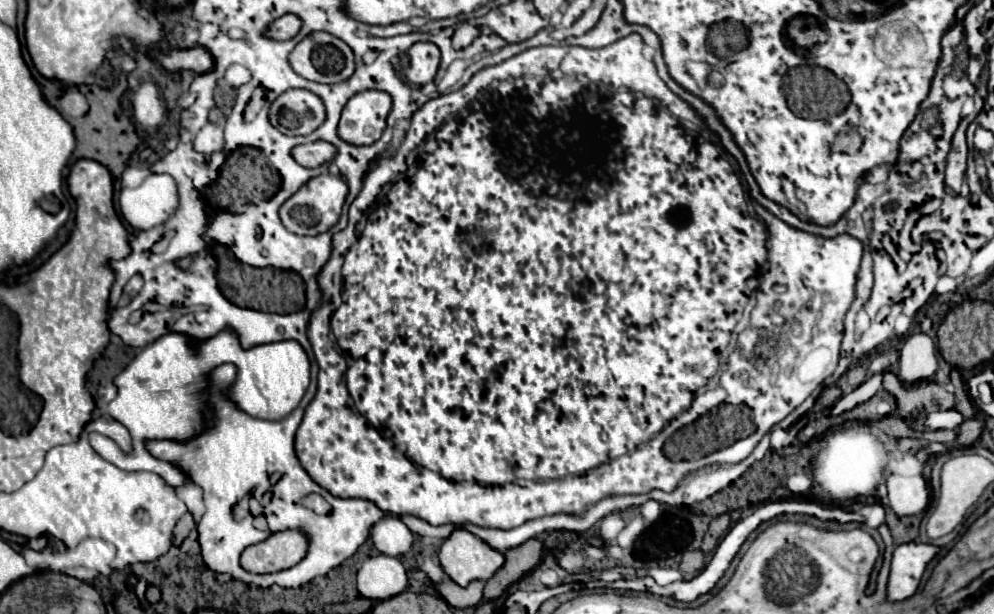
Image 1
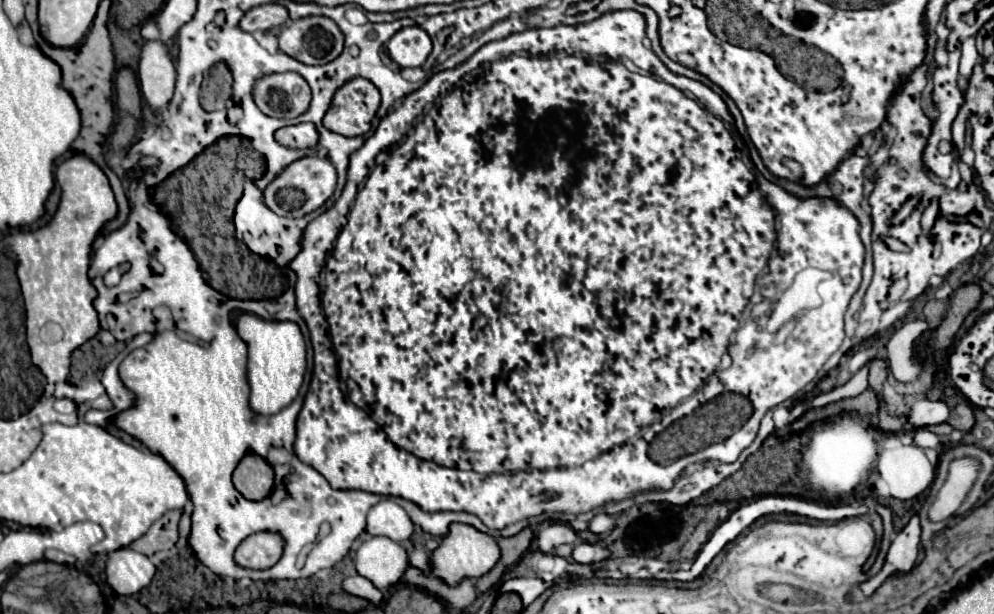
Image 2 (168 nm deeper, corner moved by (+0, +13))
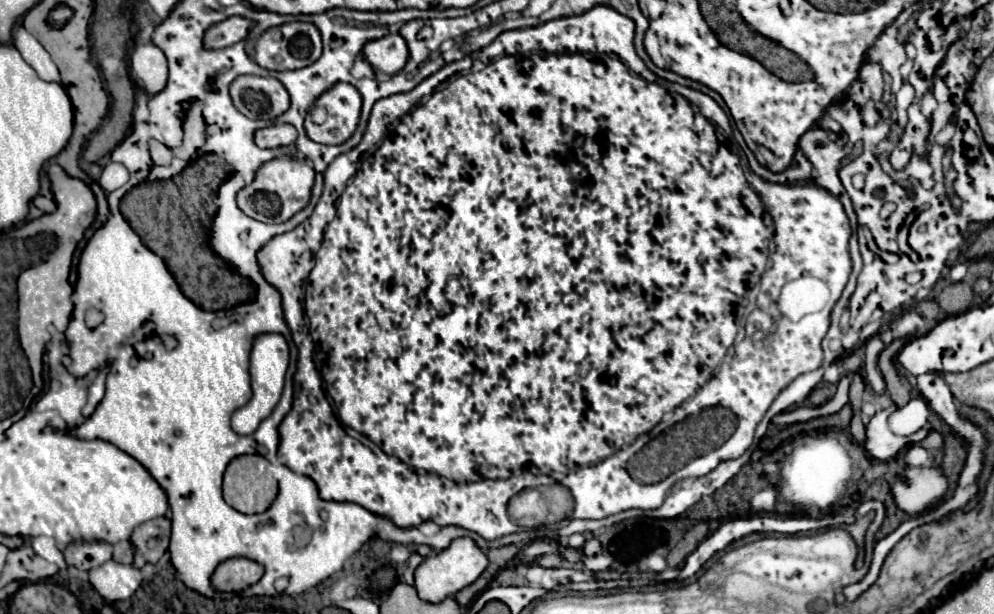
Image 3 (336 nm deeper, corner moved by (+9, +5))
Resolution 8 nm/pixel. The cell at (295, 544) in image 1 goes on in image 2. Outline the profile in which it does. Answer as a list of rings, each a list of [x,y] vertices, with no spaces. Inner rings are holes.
[[[255,533],[235,551],[235,563],[245,569],[269,569],[283,553],[283,539],[277,533]]]

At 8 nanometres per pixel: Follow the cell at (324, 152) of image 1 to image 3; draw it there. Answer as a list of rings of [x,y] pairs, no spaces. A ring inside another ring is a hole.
[[[272,125],[256,131],[256,145],[262,149],[274,149],[296,143],[296,129],[292,125]]]

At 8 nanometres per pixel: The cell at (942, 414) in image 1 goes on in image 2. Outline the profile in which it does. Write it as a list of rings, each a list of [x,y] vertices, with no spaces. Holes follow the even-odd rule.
[[[919,399],[911,405],[907,413],[907,423],[913,429],[921,429],[927,425],[939,425],[945,423],[949,417],[949,407],[943,401],[929,401],[929,399]]]

